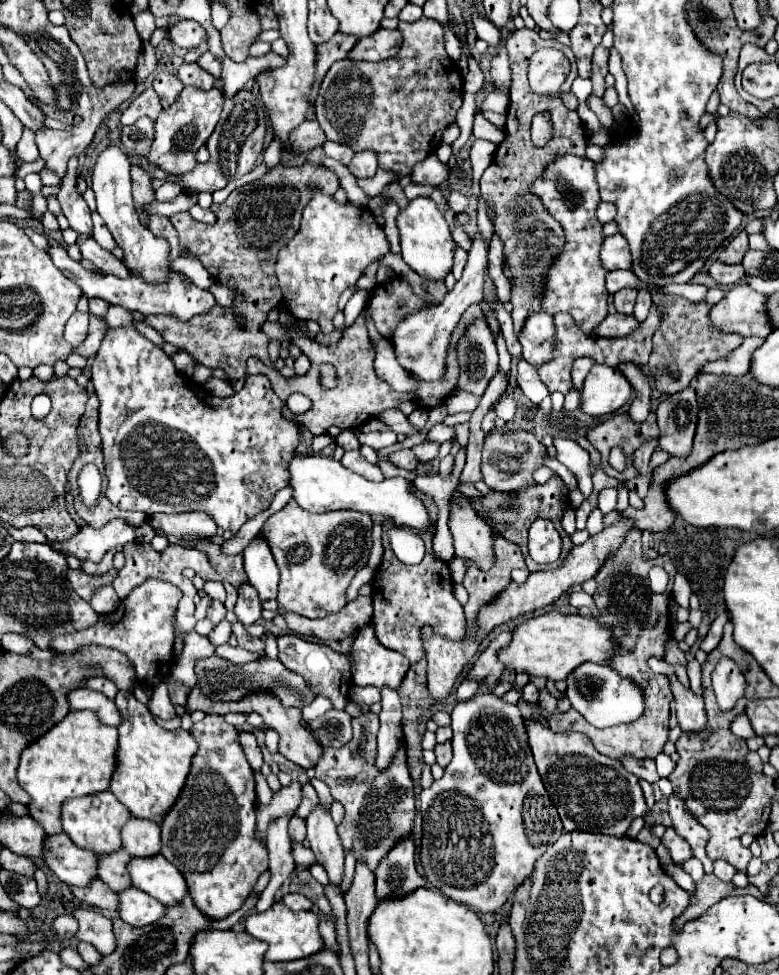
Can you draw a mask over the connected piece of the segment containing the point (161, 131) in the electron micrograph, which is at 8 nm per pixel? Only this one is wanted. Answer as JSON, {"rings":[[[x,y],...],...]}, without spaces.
{"rings":[[[186,86],[180,92],[178,100],[170,108],[162,110],[160,116],[154,120],[156,134],[154,134],[152,148],[146,156],[146,162],[150,166],[164,170],[166,174],[186,174],[186,172],[194,170],[194,166],[198,164],[196,152],[206,144],[206,140],[214,132],[214,128],[220,120],[222,104],[224,104],[222,90],[218,90],[218,88],[200,90],[194,86]]]}

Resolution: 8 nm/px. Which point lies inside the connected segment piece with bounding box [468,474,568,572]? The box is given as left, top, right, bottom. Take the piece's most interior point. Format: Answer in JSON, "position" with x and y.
{"position":[511,513]}

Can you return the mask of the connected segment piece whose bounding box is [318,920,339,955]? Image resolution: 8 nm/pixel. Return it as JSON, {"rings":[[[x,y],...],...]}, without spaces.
{"rings":[[[321,920],[319,922],[318,930],[323,938],[325,947],[339,955],[336,932],[333,922],[331,920]]]}

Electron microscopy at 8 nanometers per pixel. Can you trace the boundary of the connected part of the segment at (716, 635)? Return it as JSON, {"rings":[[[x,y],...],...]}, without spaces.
{"rings":[[[720,614],[720,616],[712,622],[712,626],[710,626],[710,630],[708,630],[708,636],[706,636],[706,638],[702,640],[702,644],[700,644],[700,648],[702,648],[704,652],[712,652],[712,650],[720,644],[720,640],[722,640],[722,628],[724,628],[726,620],[728,620],[728,616],[726,616],[726,614]]]}

